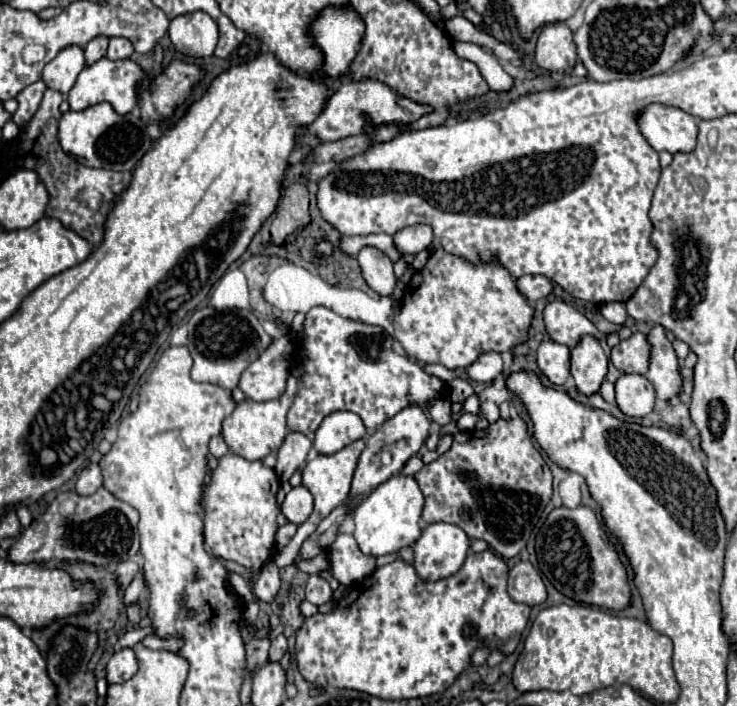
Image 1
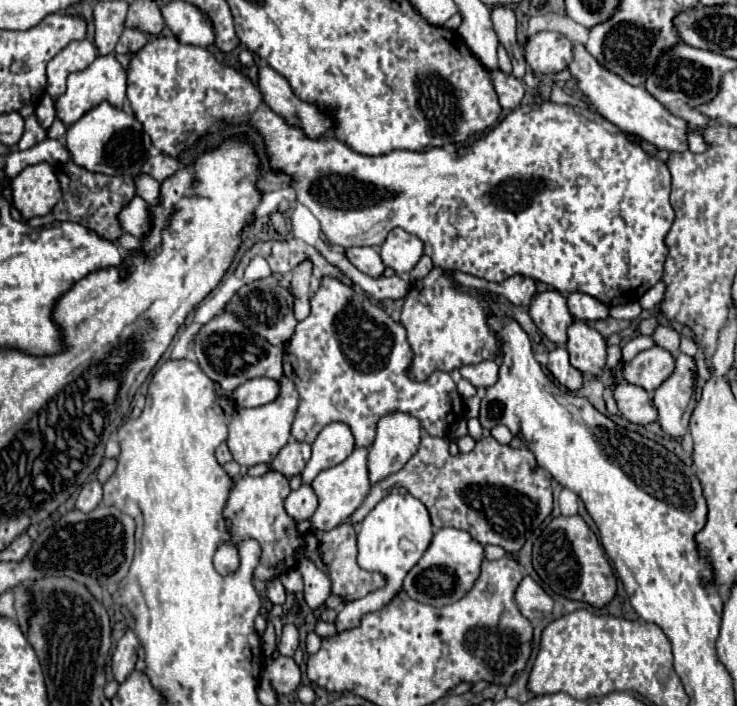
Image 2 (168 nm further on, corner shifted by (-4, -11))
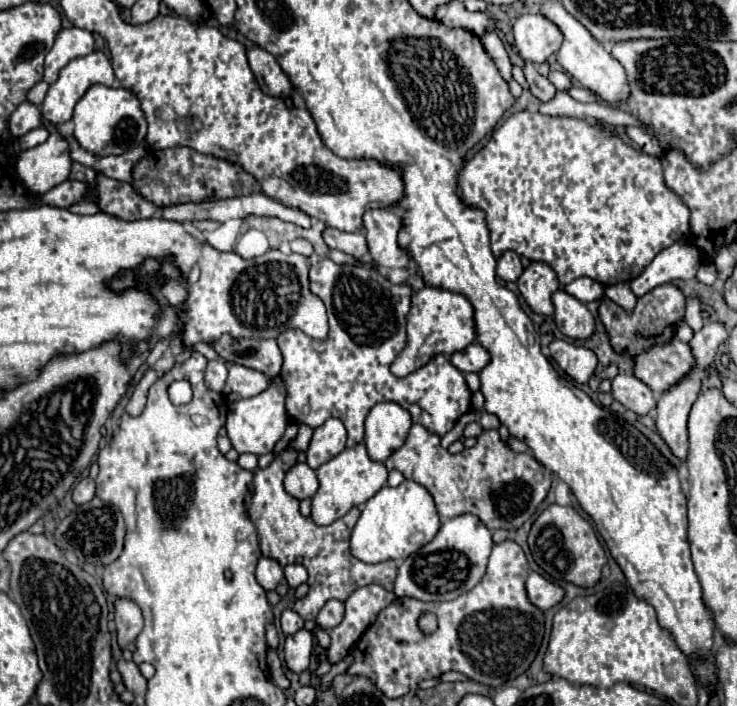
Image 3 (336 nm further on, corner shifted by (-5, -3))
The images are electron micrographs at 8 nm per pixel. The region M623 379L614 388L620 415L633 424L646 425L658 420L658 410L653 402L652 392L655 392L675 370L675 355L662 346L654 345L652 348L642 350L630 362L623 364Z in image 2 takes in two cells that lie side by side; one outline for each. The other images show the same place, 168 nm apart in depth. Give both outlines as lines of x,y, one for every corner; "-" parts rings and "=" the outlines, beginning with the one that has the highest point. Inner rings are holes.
662,346
642,350
630,362
623,364
623,379
640,386
652,395
675,370
675,355
=
622,380
616,384
613,393
622,418
639,425
658,420
658,410
653,397
644,388

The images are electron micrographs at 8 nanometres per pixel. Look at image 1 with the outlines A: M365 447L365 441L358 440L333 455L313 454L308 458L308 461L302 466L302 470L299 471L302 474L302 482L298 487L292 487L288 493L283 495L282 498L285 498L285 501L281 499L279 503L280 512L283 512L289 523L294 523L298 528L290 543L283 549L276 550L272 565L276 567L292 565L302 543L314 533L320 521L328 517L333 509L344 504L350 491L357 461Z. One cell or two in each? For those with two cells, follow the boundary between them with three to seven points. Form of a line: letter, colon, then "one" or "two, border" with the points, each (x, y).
A: two, border (300, 483), (312, 496), (313, 507), (310, 515), (298, 526)

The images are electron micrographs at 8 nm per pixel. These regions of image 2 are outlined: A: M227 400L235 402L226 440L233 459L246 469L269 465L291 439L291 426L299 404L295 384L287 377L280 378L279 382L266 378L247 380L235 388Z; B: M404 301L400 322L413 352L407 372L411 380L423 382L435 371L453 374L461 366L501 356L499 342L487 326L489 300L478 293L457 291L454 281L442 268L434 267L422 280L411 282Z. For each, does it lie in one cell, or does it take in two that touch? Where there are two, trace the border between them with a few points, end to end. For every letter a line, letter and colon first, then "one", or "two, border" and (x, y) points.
A: two, border (279, 382), (278, 394), (267, 403), (256, 407), (235, 409)
B: one

